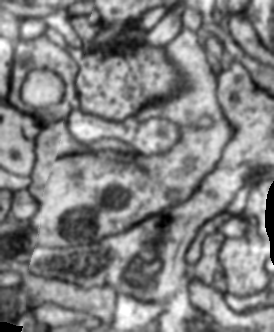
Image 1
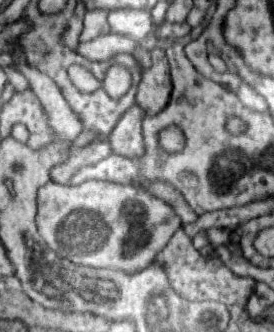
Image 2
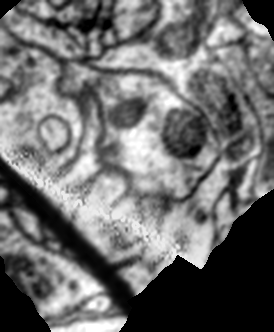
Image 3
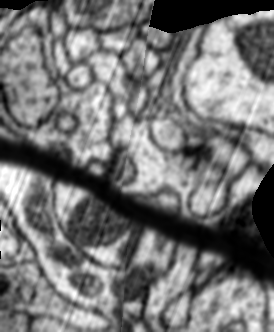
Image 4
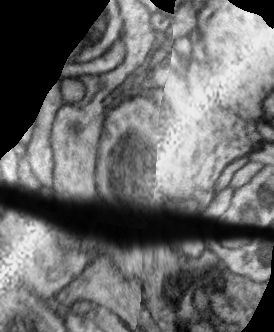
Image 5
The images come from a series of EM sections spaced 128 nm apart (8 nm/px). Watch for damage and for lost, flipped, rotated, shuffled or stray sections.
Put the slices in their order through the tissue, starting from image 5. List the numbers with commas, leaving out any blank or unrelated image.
5, 1, 3, 2, 4

